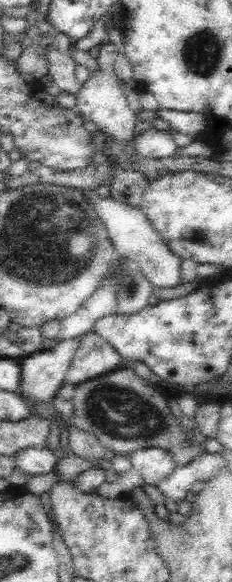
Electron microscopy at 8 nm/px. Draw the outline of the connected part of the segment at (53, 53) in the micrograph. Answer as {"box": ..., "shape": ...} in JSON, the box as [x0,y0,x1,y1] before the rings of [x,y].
{"box":[44,45,80,95],"shape":[[[47,45],[44,47],[44,54],[49,66],[49,75],[54,80],[54,83],[64,93],[70,95],[78,95],[80,91],[80,83],[74,77],[74,70],[77,63],[67,52],[59,52],[56,47]]]}

